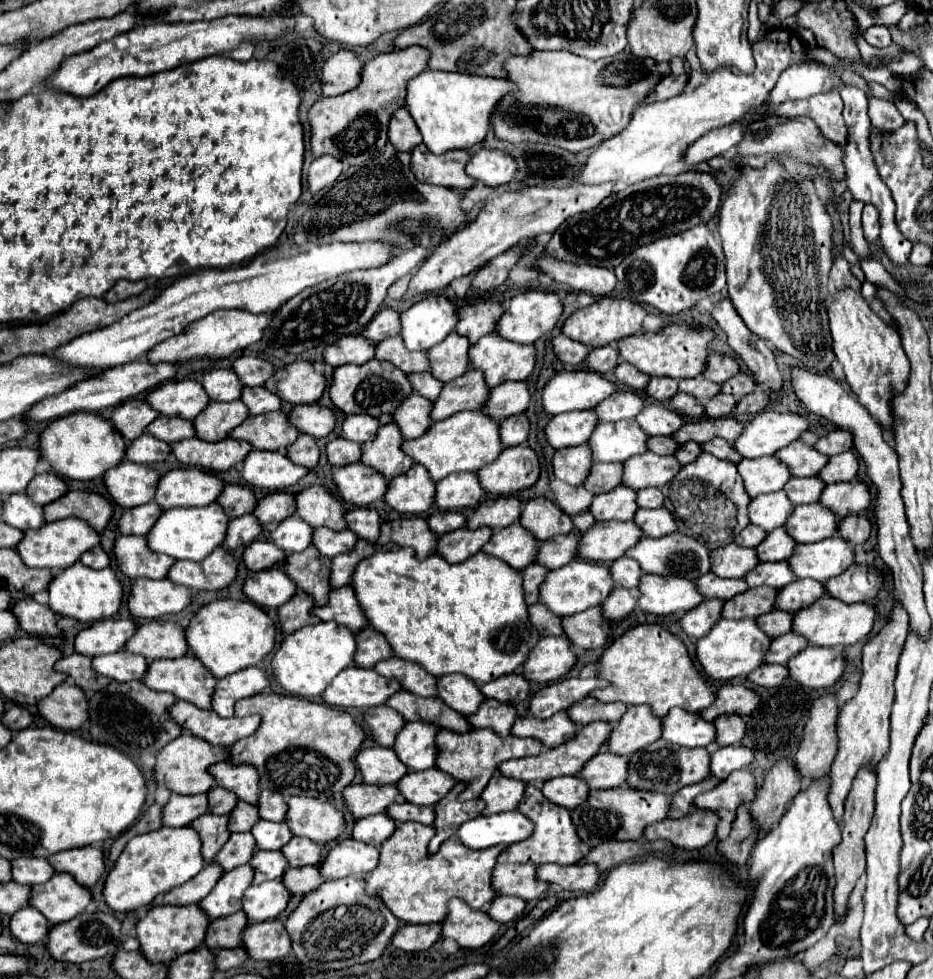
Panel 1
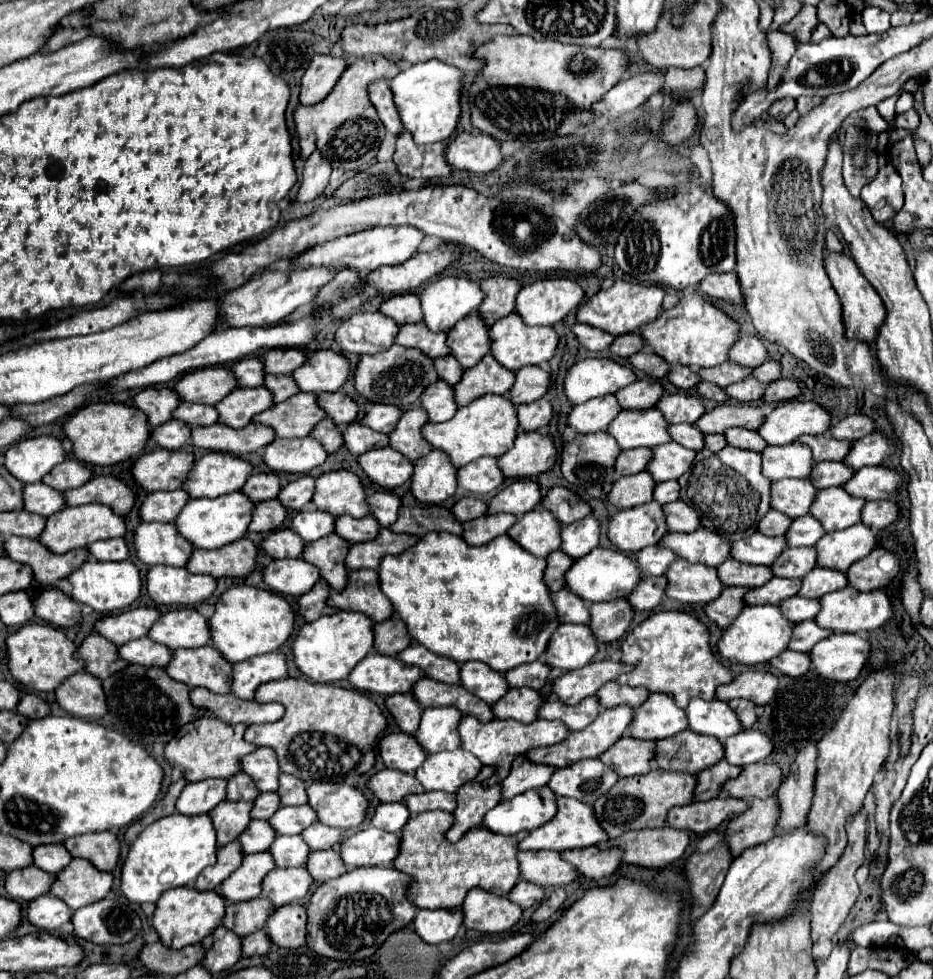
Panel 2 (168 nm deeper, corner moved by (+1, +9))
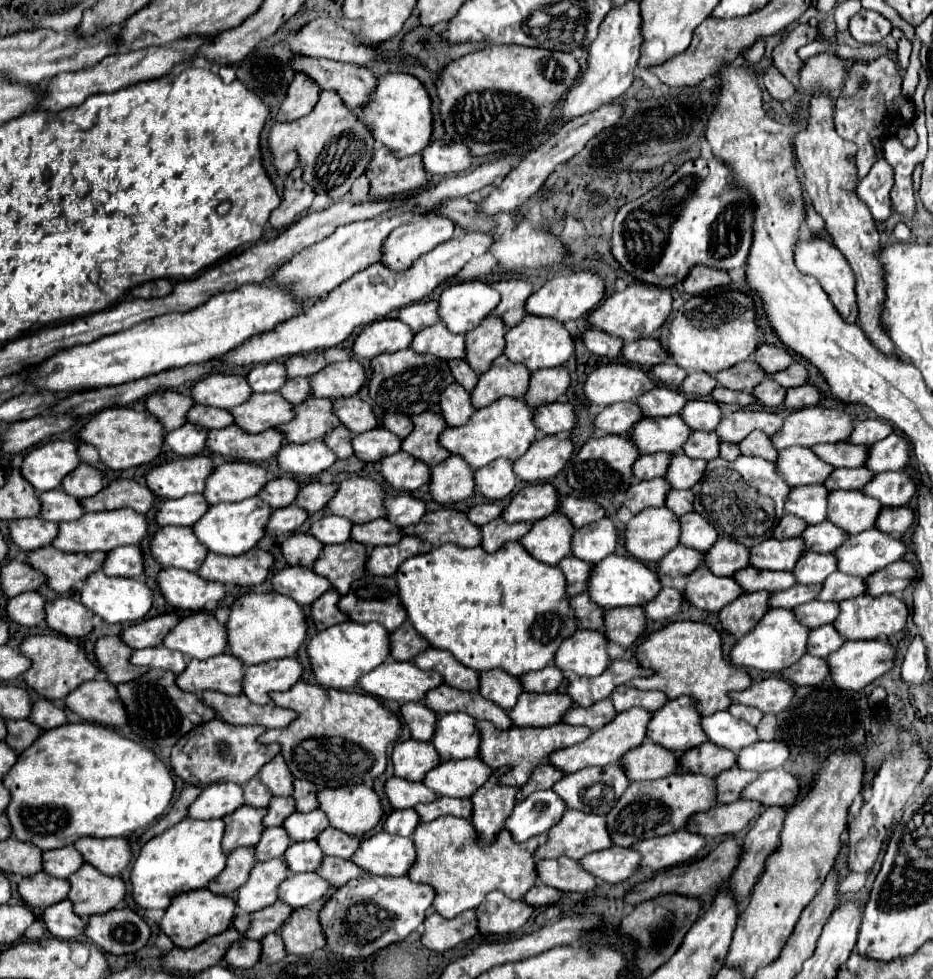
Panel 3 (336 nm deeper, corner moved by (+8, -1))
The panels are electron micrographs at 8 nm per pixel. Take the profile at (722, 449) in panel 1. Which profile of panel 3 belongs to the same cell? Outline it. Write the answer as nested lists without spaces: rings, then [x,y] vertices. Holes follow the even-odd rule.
[[[760,430],[750,432],[750,434],[746,436],[746,440],[738,442],[738,448],[740,448],[740,452],[742,452],[744,456],[760,456],[760,458],[772,460],[772,462],[774,462],[776,456],[778,456],[776,448],[774,448],[772,442],[770,442],[770,436],[762,434]]]

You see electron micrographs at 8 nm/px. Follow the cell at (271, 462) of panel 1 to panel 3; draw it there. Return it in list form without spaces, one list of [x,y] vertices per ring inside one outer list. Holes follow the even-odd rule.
[[[322,442],[284,444],[276,456],[278,468],[292,476],[316,476],[336,462],[334,452]]]

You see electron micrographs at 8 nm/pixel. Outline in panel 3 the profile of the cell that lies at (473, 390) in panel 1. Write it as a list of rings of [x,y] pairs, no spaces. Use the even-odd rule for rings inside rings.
[[[500,356],[490,364],[490,370],[478,378],[478,386],[472,390],[474,408],[482,408],[492,404],[502,396],[522,398],[526,394],[526,386],[530,380],[530,372],[520,366],[508,362],[508,358]]]

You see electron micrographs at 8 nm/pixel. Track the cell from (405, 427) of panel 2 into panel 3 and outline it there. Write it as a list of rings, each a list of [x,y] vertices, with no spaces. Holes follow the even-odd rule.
[[[418,414],[410,418],[414,424],[414,430],[402,440],[402,450],[408,452],[410,456],[418,458],[426,466],[434,466],[450,456],[440,444],[438,444],[438,434],[446,428],[444,420],[440,414]]]

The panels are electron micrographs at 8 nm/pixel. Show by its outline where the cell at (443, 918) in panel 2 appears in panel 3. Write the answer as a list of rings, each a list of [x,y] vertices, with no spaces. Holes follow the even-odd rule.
[[[466,910],[452,920],[446,920],[440,914],[430,912],[424,920],[422,944],[428,950],[444,952],[444,950],[450,950],[456,944],[472,938],[476,932],[478,930],[476,930],[476,912],[474,910]]]

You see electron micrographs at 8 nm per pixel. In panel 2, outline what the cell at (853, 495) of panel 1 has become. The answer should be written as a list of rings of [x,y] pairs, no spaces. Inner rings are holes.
[[[885,466],[861,468],[855,476],[845,484],[847,492],[865,500],[889,500],[891,494],[903,484],[903,476],[897,470]]]

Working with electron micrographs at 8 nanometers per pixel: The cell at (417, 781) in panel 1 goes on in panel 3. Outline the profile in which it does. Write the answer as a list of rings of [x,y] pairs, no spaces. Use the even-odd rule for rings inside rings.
[[[478,758],[440,762],[424,776],[424,784],[438,796],[470,798],[492,774],[492,770]]]

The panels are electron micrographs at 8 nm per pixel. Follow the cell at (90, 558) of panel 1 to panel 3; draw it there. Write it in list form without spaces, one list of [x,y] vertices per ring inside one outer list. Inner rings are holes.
[[[120,546],[106,554],[102,572],[108,576],[142,578],[142,552],[138,546]]]

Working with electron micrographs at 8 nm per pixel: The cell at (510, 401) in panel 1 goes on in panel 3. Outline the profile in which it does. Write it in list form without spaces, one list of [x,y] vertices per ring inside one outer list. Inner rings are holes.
[[[562,366],[548,368],[548,370],[534,370],[530,376],[530,384],[528,384],[528,392],[524,396],[524,402],[530,404],[532,408],[550,404],[560,394],[566,392],[568,384],[570,384],[570,376]]]

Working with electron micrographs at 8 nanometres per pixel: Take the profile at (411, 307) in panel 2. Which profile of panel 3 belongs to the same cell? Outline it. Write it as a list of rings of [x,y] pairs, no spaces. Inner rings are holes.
[[[418,302],[398,310],[398,320],[408,324],[410,330],[418,332],[438,322],[438,302]]]

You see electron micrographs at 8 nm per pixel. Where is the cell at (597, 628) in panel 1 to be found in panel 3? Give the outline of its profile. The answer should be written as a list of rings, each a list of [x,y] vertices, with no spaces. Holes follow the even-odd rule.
[[[624,606],[604,612],[604,634],[608,642],[620,644],[624,648],[632,646],[638,636],[642,636],[646,618],[642,606]]]

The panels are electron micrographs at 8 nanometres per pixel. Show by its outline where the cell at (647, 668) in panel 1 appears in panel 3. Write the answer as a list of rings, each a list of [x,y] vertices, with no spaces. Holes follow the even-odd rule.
[[[670,622],[664,628],[645,635],[636,647],[636,659],[644,668],[654,670],[648,678],[636,678],[630,686],[638,690],[660,690],[670,700],[690,696],[702,716],[710,716],[730,706],[728,692],[744,690],[752,684],[748,672],[734,668],[722,658],[720,634],[704,622]]]

